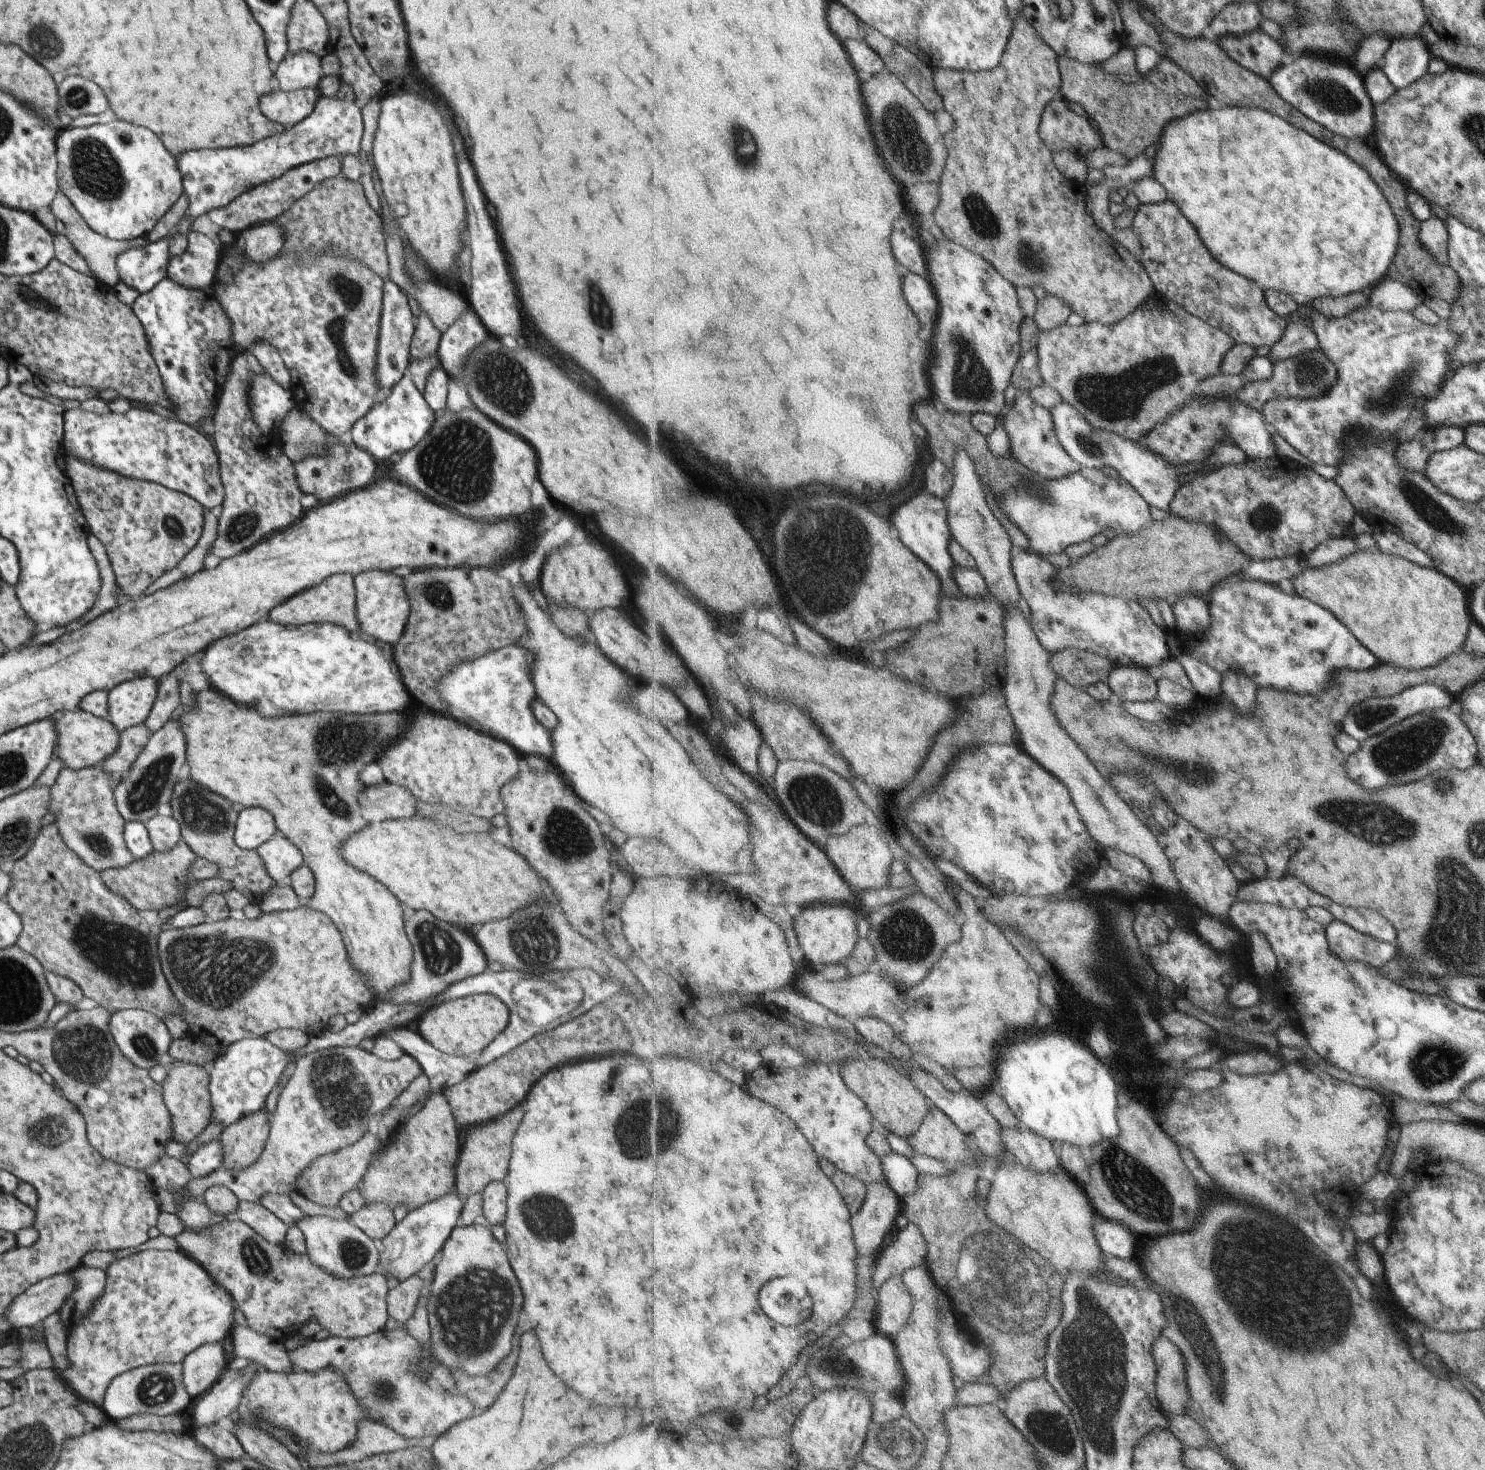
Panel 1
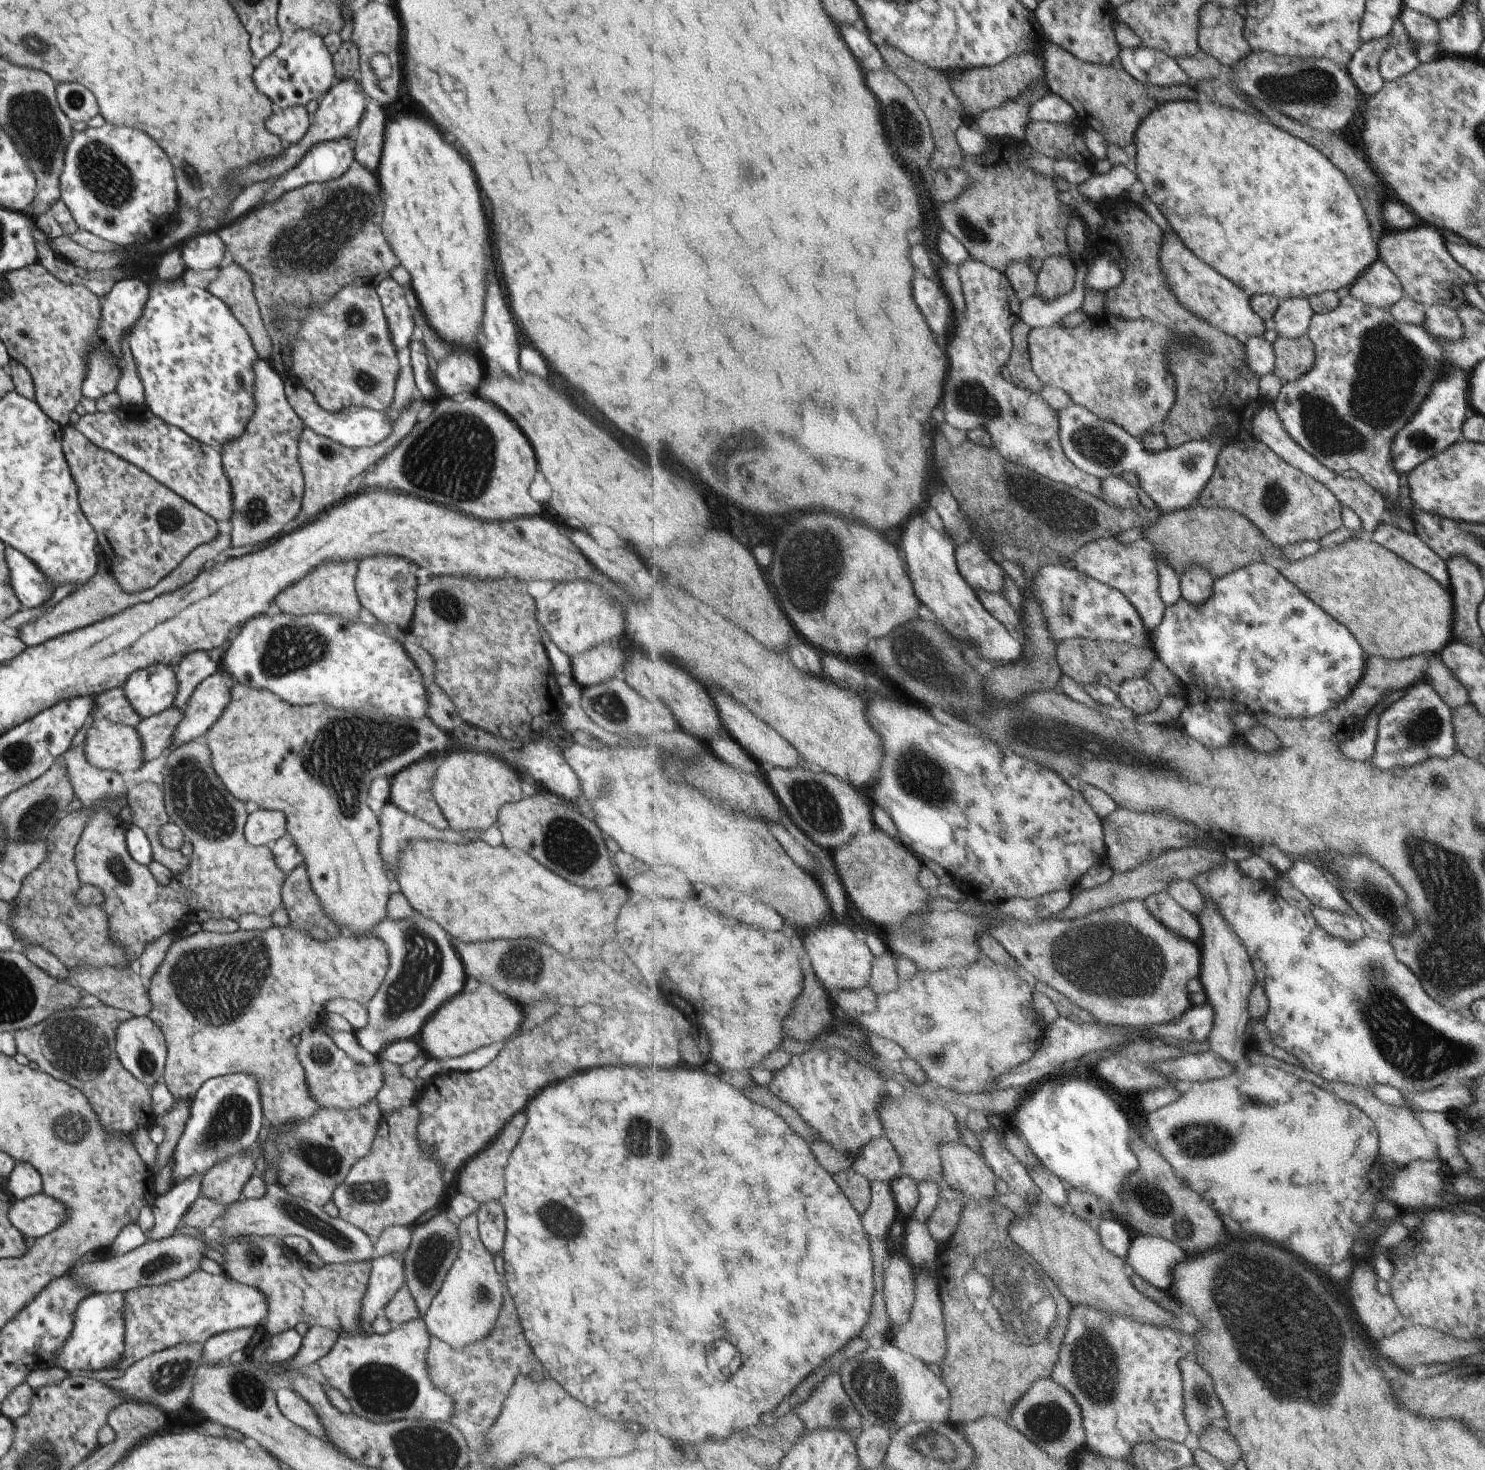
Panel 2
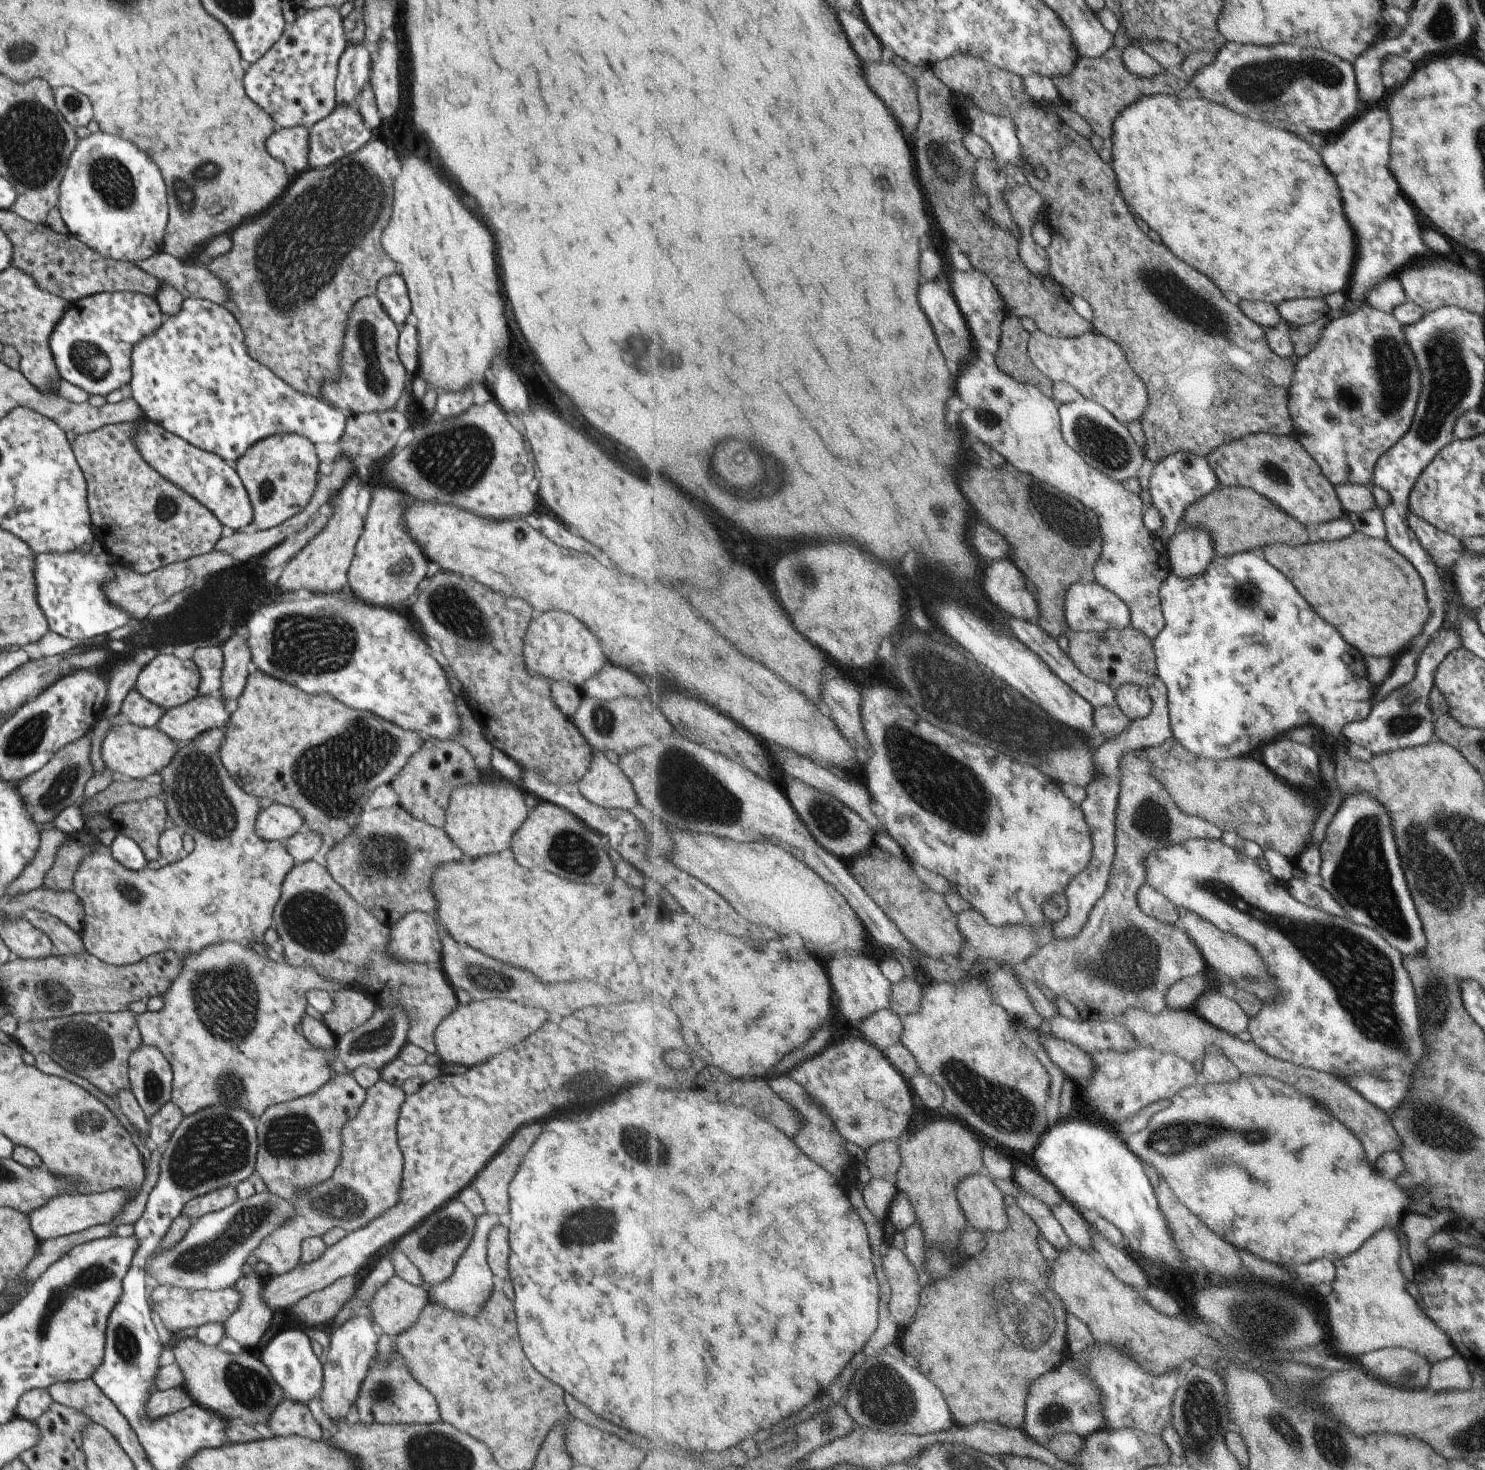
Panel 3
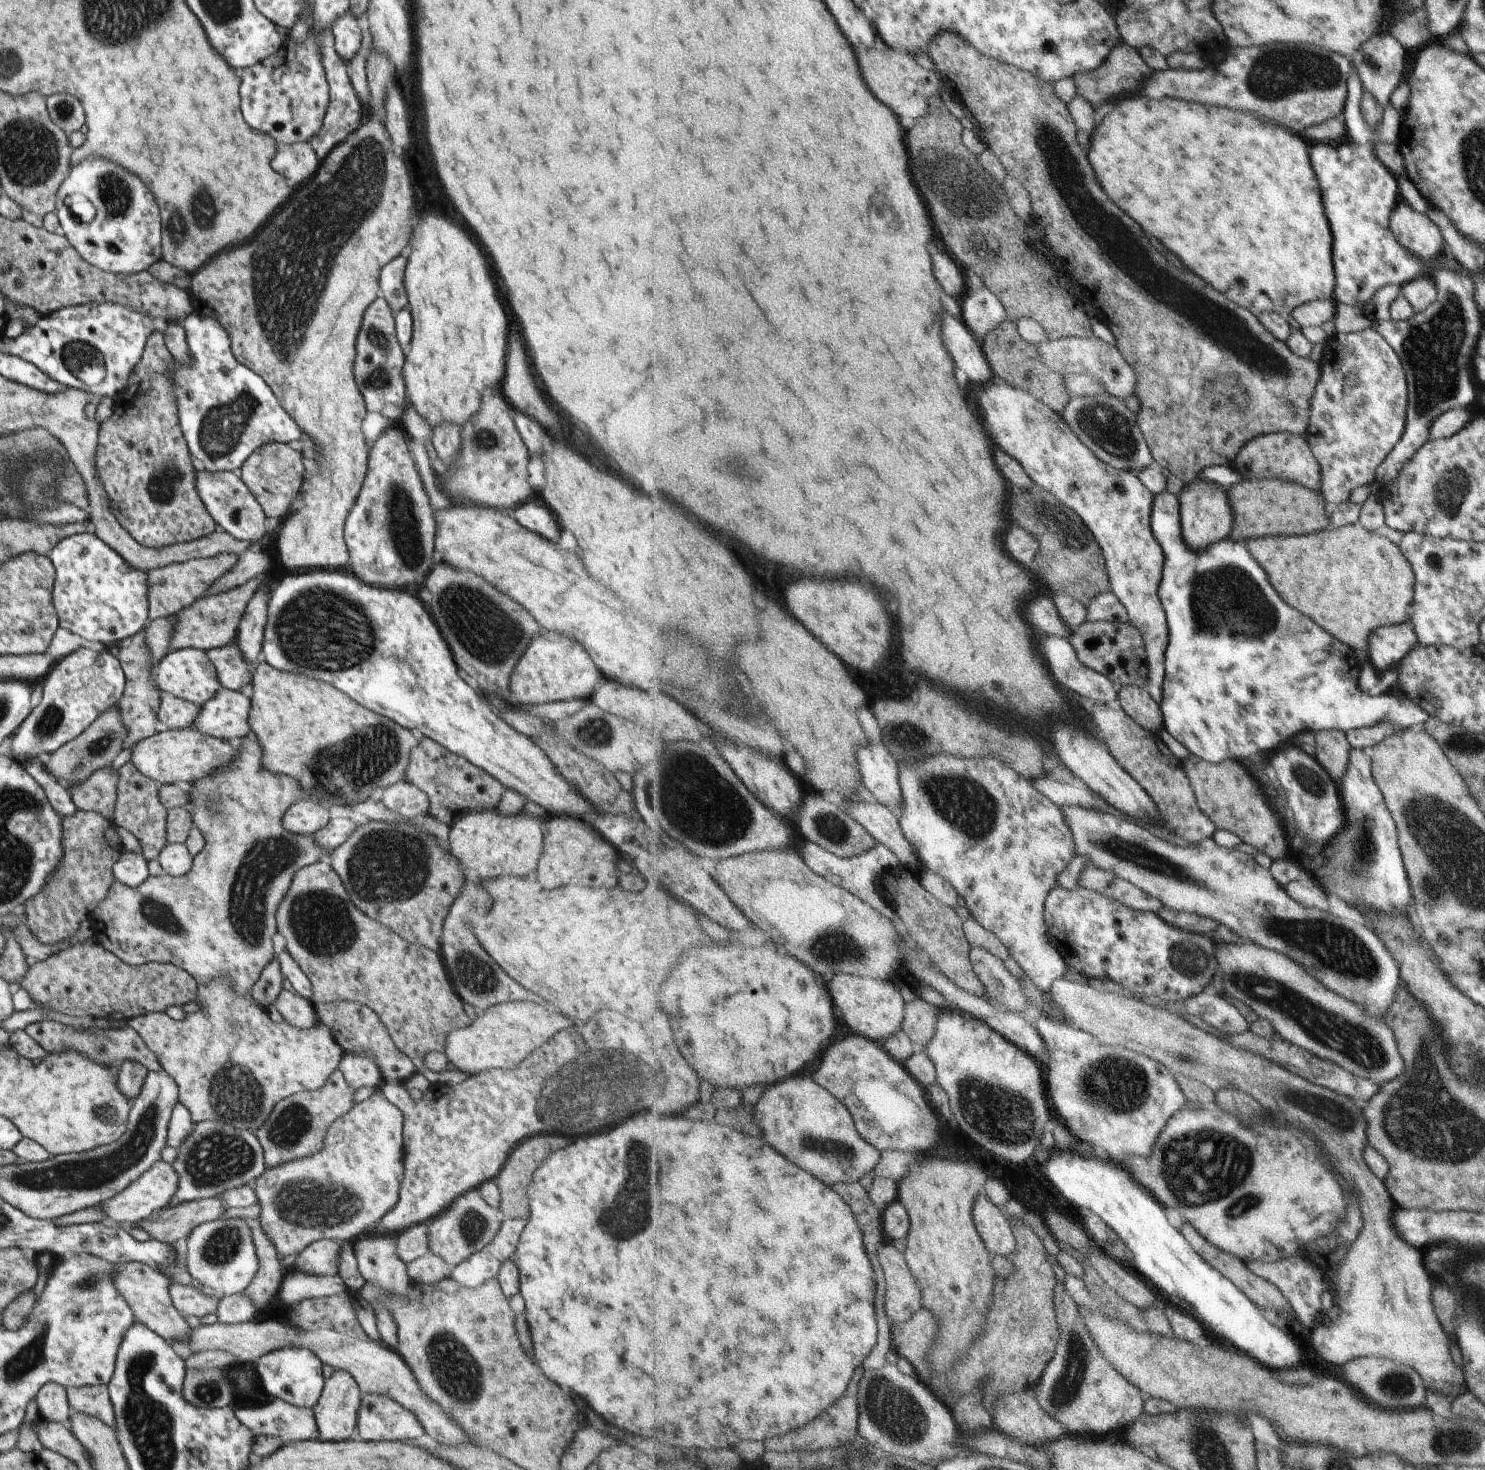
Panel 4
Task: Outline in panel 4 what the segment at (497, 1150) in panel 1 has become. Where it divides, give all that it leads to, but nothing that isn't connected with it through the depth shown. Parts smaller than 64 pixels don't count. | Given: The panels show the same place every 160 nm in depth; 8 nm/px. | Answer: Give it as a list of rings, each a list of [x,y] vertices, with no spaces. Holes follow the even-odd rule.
[[[533,1136],[529,1140],[525,1140],[523,1144],[519,1144],[507,1158],[505,1166],[501,1167],[499,1174],[496,1174],[493,1181],[496,1182],[500,1192],[500,1204],[497,1208],[500,1210],[501,1218],[505,1219],[525,1219],[527,1220],[529,1214],[529,1207],[527,1206],[527,1196],[525,1196],[525,1188],[529,1186],[529,1180],[533,1176],[533,1172],[537,1170],[537,1166],[543,1162],[543,1158],[547,1158],[551,1152],[569,1146],[571,1140],[569,1138],[559,1138],[557,1136]]]

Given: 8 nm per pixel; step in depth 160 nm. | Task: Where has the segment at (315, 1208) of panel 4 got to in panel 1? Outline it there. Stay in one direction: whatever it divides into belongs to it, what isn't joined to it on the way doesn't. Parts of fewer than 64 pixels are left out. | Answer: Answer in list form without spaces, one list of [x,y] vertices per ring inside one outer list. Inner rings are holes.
[[[442,1093],[431,1094],[420,1110],[407,1119],[403,1128],[395,1132],[397,1138],[367,1166],[361,1186],[364,1206],[377,1202],[393,1208],[405,1206],[405,1210],[411,1212],[421,1204],[454,1190],[454,1163],[458,1157],[456,1131],[445,1096]],[[233,1216],[229,1217],[227,1220],[221,1220],[219,1224],[214,1224],[213,1226],[207,1226],[207,1230],[203,1228],[201,1232],[185,1232],[183,1231],[179,1235],[175,1237],[177,1246],[179,1246],[179,1250],[183,1252],[184,1255],[187,1255],[191,1259],[193,1259],[199,1265],[203,1264],[205,1266],[204,1270],[208,1271],[208,1274],[213,1276],[225,1290],[229,1292],[232,1296],[233,1301],[237,1305],[238,1309],[241,1311],[243,1319],[246,1321],[246,1324],[251,1328],[251,1330],[255,1330],[255,1332],[259,1332],[259,1334],[263,1334],[263,1336],[270,1337],[271,1340],[275,1340],[276,1342],[282,1343],[285,1340],[289,1340],[289,1338],[293,1338],[293,1336],[299,1334],[300,1327],[307,1320],[311,1320],[311,1318],[315,1318],[317,1320],[317,1324],[323,1330],[327,1330],[329,1334],[337,1337],[363,1337],[368,1336],[369,1334],[373,1334],[373,1332],[377,1332],[377,1330],[381,1330],[384,1328],[385,1321],[388,1318],[386,1312],[386,1293],[388,1292],[389,1286],[386,1285],[386,1280],[382,1275],[371,1274],[371,1276],[363,1277],[363,1278],[351,1278],[351,1280],[343,1280],[343,1278],[333,1278],[333,1276],[329,1276],[327,1272],[321,1270],[321,1268],[317,1268],[315,1264],[312,1264],[307,1258],[306,1254],[296,1254],[282,1245],[272,1245],[269,1242],[266,1242],[261,1236],[258,1236],[249,1226],[246,1226],[241,1220],[234,1218]]]

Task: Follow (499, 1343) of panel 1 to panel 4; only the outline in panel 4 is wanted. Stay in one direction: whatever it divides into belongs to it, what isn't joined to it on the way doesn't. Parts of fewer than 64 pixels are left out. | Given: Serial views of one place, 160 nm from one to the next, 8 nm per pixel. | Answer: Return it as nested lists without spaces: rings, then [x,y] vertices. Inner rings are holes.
[[[501,1218],[498,1233],[491,1242],[452,1267],[449,1278],[467,1288],[475,1288],[487,1279],[495,1279],[501,1263],[513,1260],[526,1221]]]

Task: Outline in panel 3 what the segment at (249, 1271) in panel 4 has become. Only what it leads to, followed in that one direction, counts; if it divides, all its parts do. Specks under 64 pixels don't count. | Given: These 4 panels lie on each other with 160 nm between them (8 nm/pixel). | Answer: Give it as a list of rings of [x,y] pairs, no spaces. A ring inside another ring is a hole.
[[[269,1190],[254,1193],[244,1200],[236,1199],[230,1206],[205,1214],[191,1223],[177,1244],[171,1248],[163,1248],[161,1240],[159,1240],[157,1247],[151,1250],[151,1254],[147,1254],[145,1266],[143,1266],[146,1287],[154,1288],[163,1285],[191,1290],[221,1290],[227,1286],[234,1286],[235,1280],[243,1275],[241,1268],[243,1268],[243,1264],[246,1264],[247,1256],[251,1255],[263,1238],[273,1234],[273,1230],[277,1226],[281,1226],[285,1220],[293,1218],[293,1214],[295,1214],[295,1208],[289,1204],[289,1200],[277,1196]]]

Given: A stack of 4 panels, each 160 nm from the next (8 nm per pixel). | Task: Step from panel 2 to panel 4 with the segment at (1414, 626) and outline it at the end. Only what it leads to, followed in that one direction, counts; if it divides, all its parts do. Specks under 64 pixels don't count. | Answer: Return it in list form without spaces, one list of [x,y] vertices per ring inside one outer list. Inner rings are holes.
[[[1358,523],[1345,525],[1333,530],[1321,530],[1305,536],[1267,535],[1247,539],[1249,552],[1264,567],[1275,590],[1281,592],[1285,602],[1301,610],[1313,622],[1321,622],[1329,634],[1337,634],[1341,642],[1354,649],[1366,651],[1366,638],[1378,626],[1397,626],[1405,622],[1412,611],[1415,600],[1415,575],[1412,563],[1403,555],[1401,545],[1374,531],[1365,530]]]

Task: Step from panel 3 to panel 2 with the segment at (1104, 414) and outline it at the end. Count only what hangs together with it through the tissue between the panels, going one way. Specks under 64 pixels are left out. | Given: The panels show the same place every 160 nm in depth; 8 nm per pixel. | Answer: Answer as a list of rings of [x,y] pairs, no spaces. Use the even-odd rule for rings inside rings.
[[[1073,402],[1059,414],[1062,446],[1078,467],[1102,480],[1135,471],[1141,488],[1162,510],[1161,514],[1191,509],[1197,504],[1213,476],[1219,453],[1231,444],[1231,440],[1225,437],[1222,431],[1214,429],[1203,442],[1191,442],[1153,454],[1147,452],[1141,440],[1128,430],[1113,421],[1101,418],[1089,410],[1089,407]]]

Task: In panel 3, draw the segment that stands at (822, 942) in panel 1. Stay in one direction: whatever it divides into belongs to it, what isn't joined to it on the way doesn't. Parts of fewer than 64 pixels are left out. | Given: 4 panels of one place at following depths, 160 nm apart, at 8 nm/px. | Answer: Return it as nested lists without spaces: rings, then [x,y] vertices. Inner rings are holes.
[[[849,954],[843,958],[831,958],[826,961],[829,966],[829,978],[833,982],[835,1004],[851,1024],[859,1025],[881,1008],[891,1007],[891,992],[894,986],[885,976],[880,963],[865,954]]]

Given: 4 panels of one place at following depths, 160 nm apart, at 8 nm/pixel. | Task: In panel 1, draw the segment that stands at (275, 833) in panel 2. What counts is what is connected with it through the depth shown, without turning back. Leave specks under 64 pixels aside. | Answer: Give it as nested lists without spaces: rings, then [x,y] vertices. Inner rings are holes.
[[[245,807],[233,824],[233,842],[240,849],[253,850],[276,832],[271,814],[258,807]]]

